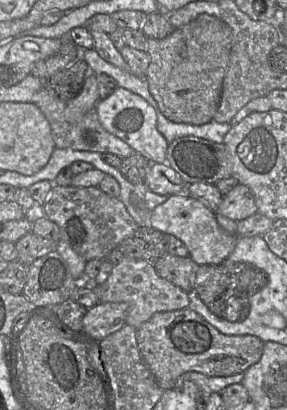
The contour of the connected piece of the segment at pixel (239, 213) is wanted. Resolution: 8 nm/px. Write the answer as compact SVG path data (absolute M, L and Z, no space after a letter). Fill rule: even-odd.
M238 184L224 196L215 213L238 222L257 212L258 209L252 190L246 185Z

